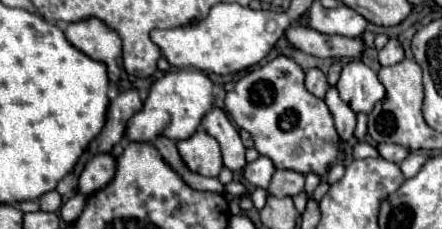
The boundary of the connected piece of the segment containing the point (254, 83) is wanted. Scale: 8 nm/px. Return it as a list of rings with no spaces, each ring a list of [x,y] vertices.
[[[276,57],[244,75],[234,91],[226,93],[224,107],[236,125],[252,135],[258,153],[270,157],[276,169],[294,169],[304,175],[316,171],[324,175],[336,161],[340,137],[332,113],[322,99],[306,91],[304,71],[290,57]]]

